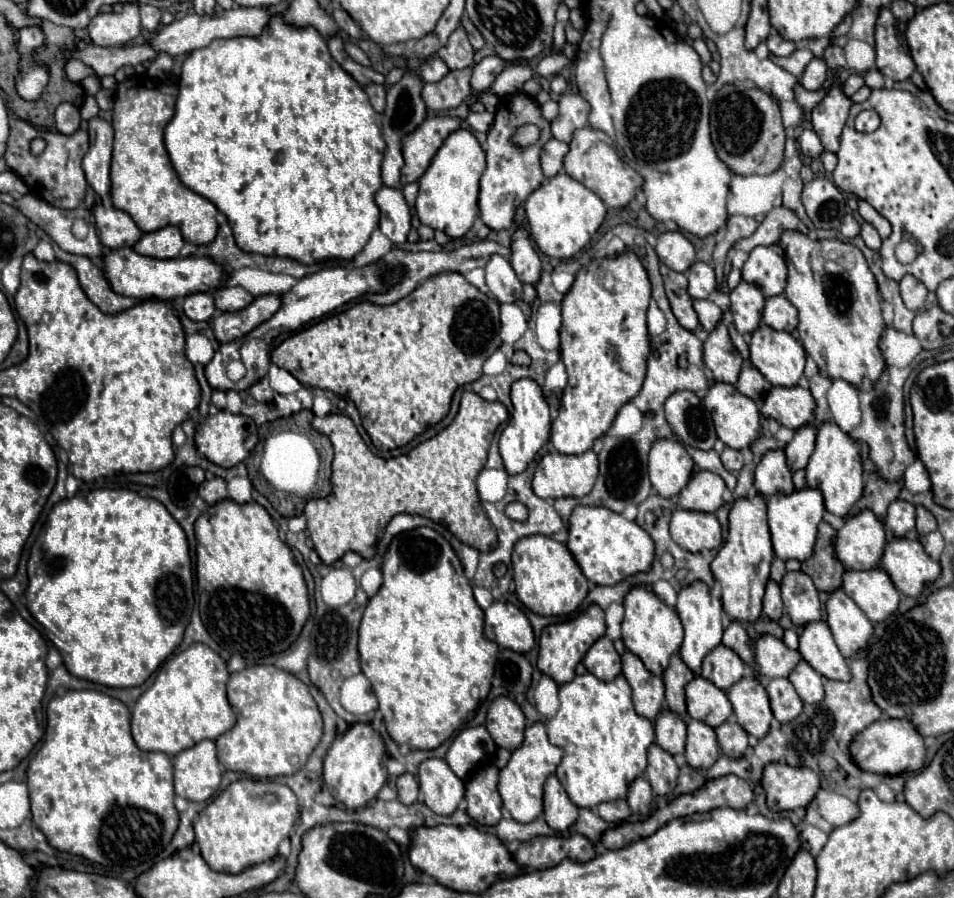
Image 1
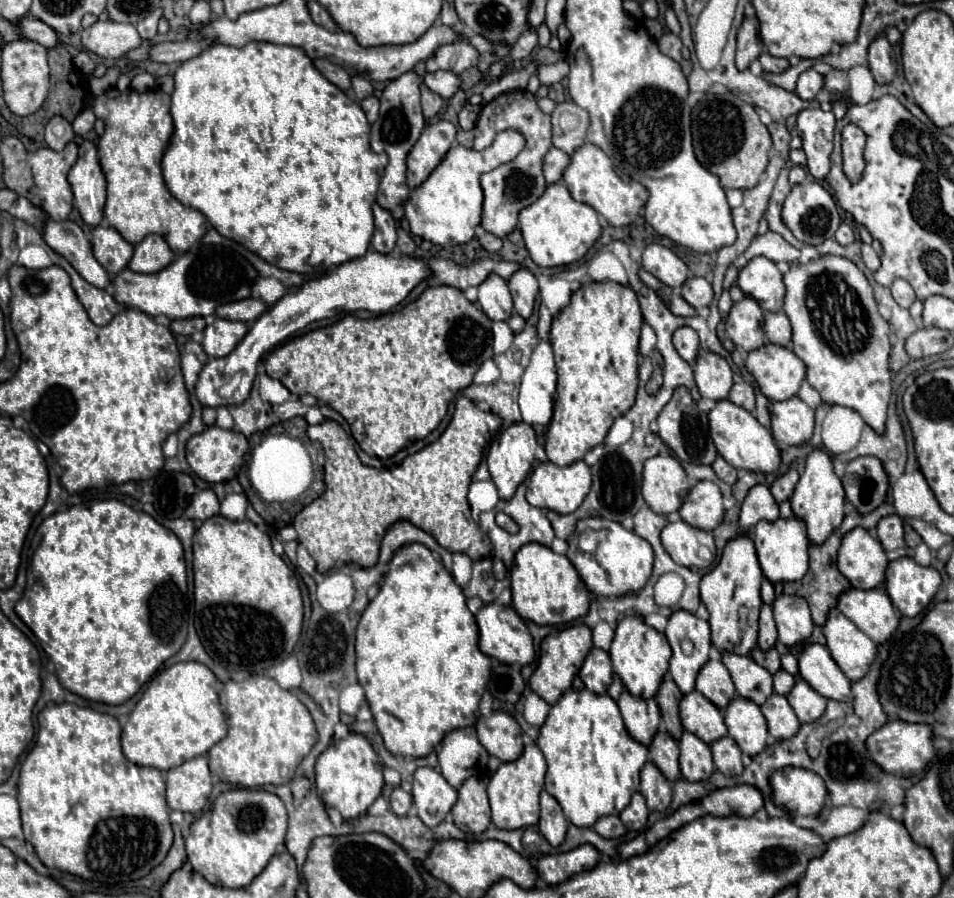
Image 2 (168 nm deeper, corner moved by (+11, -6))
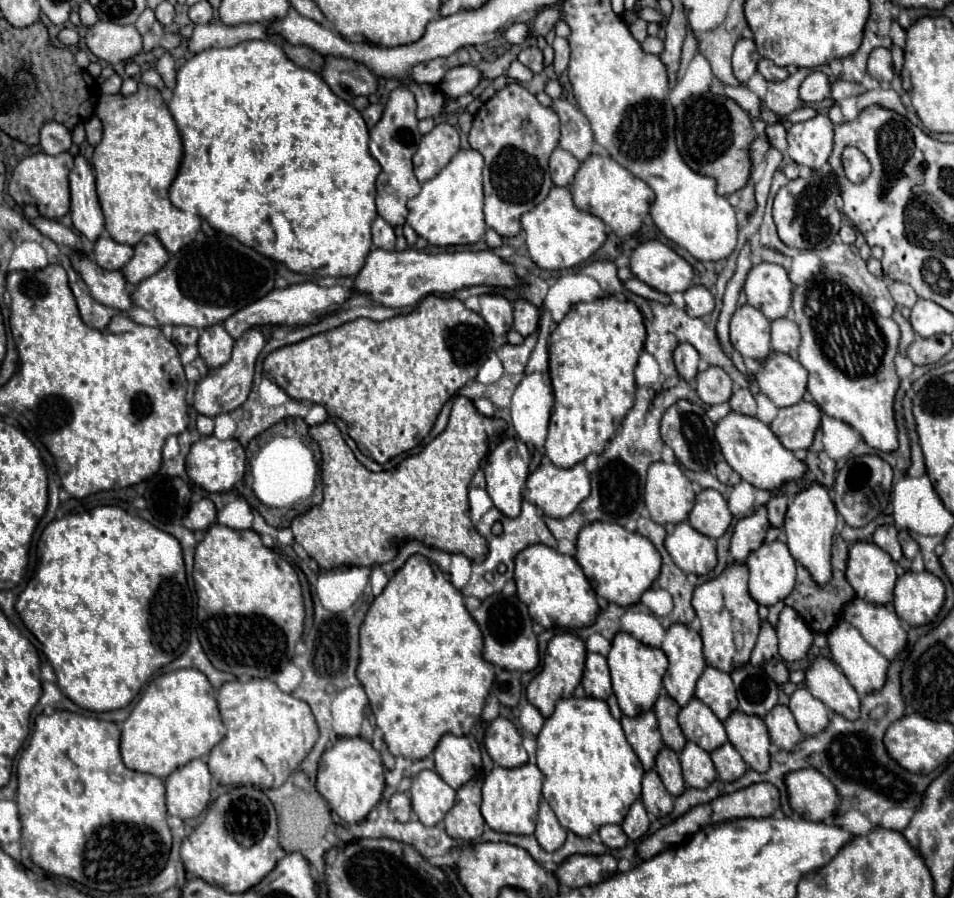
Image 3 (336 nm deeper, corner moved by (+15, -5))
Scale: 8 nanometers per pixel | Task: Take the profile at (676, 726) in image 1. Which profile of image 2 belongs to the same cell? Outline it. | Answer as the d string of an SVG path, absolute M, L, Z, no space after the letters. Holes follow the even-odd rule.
M659 731L649 747L649 753L651 753L651 761L659 767L659 771L669 781L677 781L681 777L681 773L679 773L679 745L669 733Z

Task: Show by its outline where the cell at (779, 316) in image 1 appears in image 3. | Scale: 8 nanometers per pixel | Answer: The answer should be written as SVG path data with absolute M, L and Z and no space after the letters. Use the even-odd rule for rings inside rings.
M777 318L771 322L771 348L775 352L783 352L795 356L799 346L799 328L789 318Z

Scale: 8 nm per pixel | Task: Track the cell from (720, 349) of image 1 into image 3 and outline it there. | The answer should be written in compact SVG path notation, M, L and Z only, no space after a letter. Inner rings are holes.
M709 366L695 378L695 390L699 398L709 406L727 402L731 398L731 386L733 386L731 378L719 366Z

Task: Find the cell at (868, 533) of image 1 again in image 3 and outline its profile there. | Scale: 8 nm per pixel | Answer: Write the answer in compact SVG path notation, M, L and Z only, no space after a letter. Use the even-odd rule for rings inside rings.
M853 542L847 558L847 582L865 602L889 604L897 572L885 550L873 542Z

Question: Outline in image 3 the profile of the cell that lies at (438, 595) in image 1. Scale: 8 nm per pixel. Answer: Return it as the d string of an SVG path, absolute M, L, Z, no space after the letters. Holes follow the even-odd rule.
M421 554L409 556L409 560L393 574L393 578L385 586L385 590L373 600L371 608L367 610L367 616L365 616L365 620L361 624L361 630L359 630L359 642L361 642L361 648L359 648L357 678L365 688L365 694L369 698L373 716L377 720L377 726L383 730L383 740L385 740L385 744L387 744L387 748L393 756L403 756L403 758L409 758L409 760L421 760L421 758L427 758L433 752L433 748L437 746L437 742L443 734L457 734L457 736L469 734L471 726L481 716L481 708L483 708L485 698L491 690L495 672L493 672L493 664L483 658L483 652L481 652L483 650L483 636L481 636L481 630L479 630L477 622L471 618L471 614L467 612L467 608L463 604L463 594L445 578L445 574L441 572L441 568L435 562L431 562L429 558L425 558Z

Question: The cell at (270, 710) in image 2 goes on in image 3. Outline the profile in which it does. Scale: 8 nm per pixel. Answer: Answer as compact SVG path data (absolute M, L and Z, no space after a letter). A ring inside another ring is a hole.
M271 680L225 682L217 690L217 704L227 736L209 752L207 766L219 784L279 788L317 740L317 724L311 708L303 700L281 692Z

